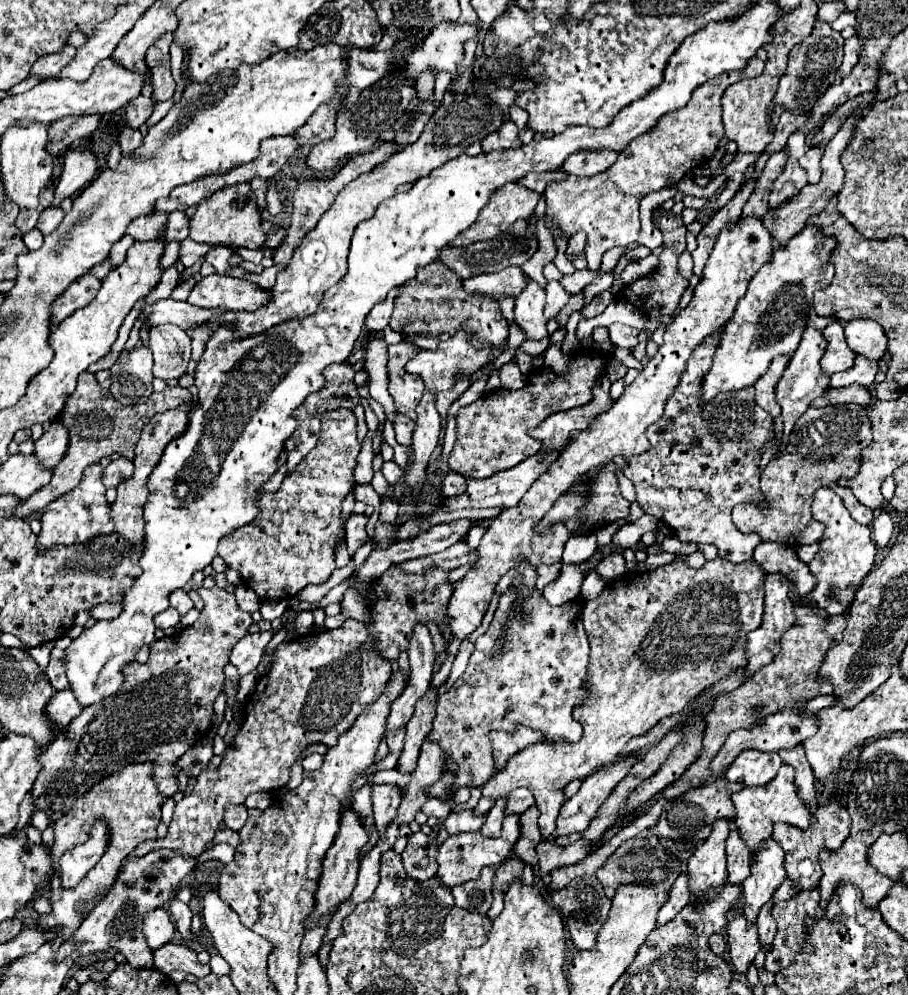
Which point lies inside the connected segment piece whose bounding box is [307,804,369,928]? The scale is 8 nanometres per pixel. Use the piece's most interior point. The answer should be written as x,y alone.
340,867

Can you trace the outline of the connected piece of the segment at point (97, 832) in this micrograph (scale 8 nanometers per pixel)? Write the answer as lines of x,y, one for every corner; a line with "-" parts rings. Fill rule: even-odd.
99,818
89,830
89,840
65,852
63,866
59,868
61,886
63,888
77,886
105,854
107,844
109,844
109,828
107,828
107,822

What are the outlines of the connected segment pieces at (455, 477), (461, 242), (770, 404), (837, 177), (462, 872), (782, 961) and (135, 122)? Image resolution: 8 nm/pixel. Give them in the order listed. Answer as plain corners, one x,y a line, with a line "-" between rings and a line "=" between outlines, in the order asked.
447,472
447,476
441,482
441,492
443,496
457,496
465,490
465,478
459,476
457,472
=
508,183
491,196
487,208
479,212
479,218
471,228
461,232
451,246
467,246
479,240
493,240
499,232
505,232
515,220
533,216
533,210
539,202
541,194
527,190
525,186
517,183
=
779,356
771,362
771,368
755,382
755,402
771,412
771,416
779,416
781,408
775,400
775,384
779,382
779,376
783,376
783,368
787,368
791,356
=
855,110
855,114
847,118
847,122
843,124
843,128
841,128
841,130
835,134
835,138
825,146
825,154
823,154
823,158
821,158
821,170
823,170
821,180
819,180
817,184
813,184
813,186
807,184
807,186
799,192
797,198
793,198
791,202
787,202
787,206
781,206
777,212
773,212
773,216
771,216
771,212
765,214
765,226
769,228
769,232
773,234
773,240
775,240
779,246
783,246
785,242
789,242
791,236
795,236
795,234
807,224
807,220
809,220
813,214
823,212
825,206
829,206
831,198
837,196
837,192
841,190
841,184
843,184
843,166
839,164
839,158
841,158
841,154
843,154
843,150
845,150
845,144
847,144
847,142
851,140
851,136
853,136
853,130
855,130
855,124
857,124
859,116
861,116
861,112
=
517,814
505,816
505,820
503,820
503,834
507,834
507,836
487,838
481,832
463,832
459,836
449,836
441,844
441,850
439,850
439,856
437,856
437,862
439,862
437,878
445,886
463,884
467,880
479,878
481,868
485,868
485,866
499,866
501,862
505,862
507,858
511,858
513,856
513,844
519,838
519,816
=
805,890
791,900
777,902
773,906
773,918
777,920
777,936
773,940
773,952
767,954
765,968
769,972
779,972
787,968
793,956
801,950
805,938
803,920
811,914
819,912
819,892
=
137,96
135,100
131,100
127,104
127,108
125,108
125,120
127,120
127,124
131,128
137,130
139,126
143,126
149,120
151,112
153,112
153,100
149,100
145,96

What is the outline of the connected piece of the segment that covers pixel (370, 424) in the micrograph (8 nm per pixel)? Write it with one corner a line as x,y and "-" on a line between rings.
361,397
360,404
363,406
365,410
365,422
367,424
368,429
372,431
376,431
379,421
377,419
377,416
371,409
368,400
366,398

